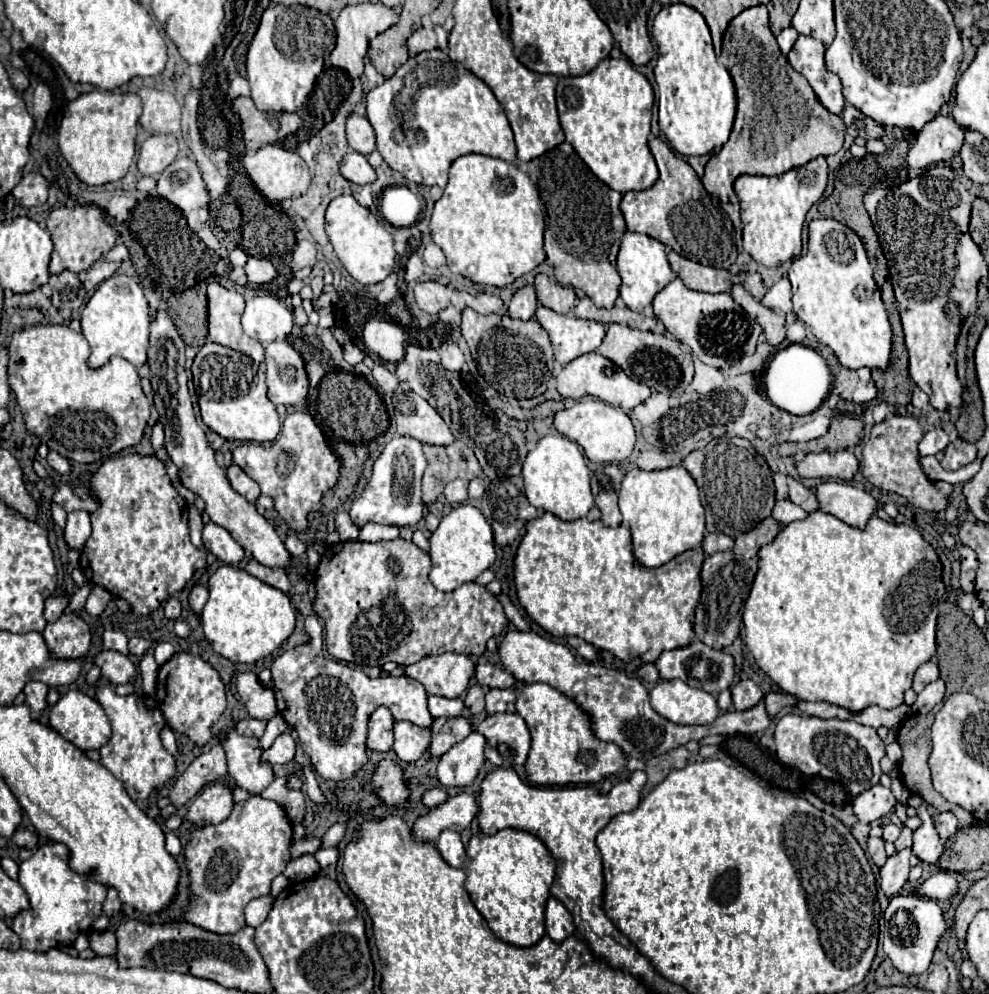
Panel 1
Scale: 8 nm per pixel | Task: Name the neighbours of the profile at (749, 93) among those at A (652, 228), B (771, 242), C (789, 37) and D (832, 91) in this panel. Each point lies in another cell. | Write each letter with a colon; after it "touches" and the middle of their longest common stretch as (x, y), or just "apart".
A: touches (706, 190)
B: touches (771, 176)
C: touches (779, 46)
D: touches (811, 88)

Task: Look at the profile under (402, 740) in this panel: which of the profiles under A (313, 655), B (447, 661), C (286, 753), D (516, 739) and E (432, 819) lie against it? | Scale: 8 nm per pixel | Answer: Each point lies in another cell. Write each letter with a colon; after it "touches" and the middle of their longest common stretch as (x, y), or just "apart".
A: touches (407, 719)
B: apart
C: apart
D: apart
E: apart

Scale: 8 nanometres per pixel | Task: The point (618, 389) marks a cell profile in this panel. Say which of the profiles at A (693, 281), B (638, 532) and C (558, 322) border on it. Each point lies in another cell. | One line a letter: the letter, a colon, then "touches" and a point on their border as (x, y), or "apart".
A: apart
B: apart
C: touches (579, 356)

